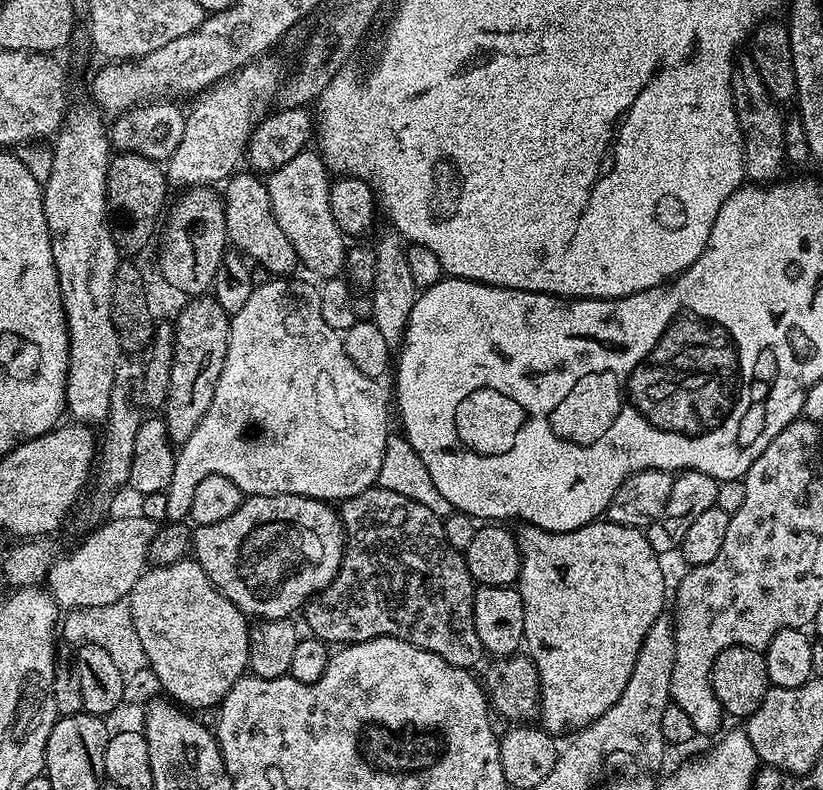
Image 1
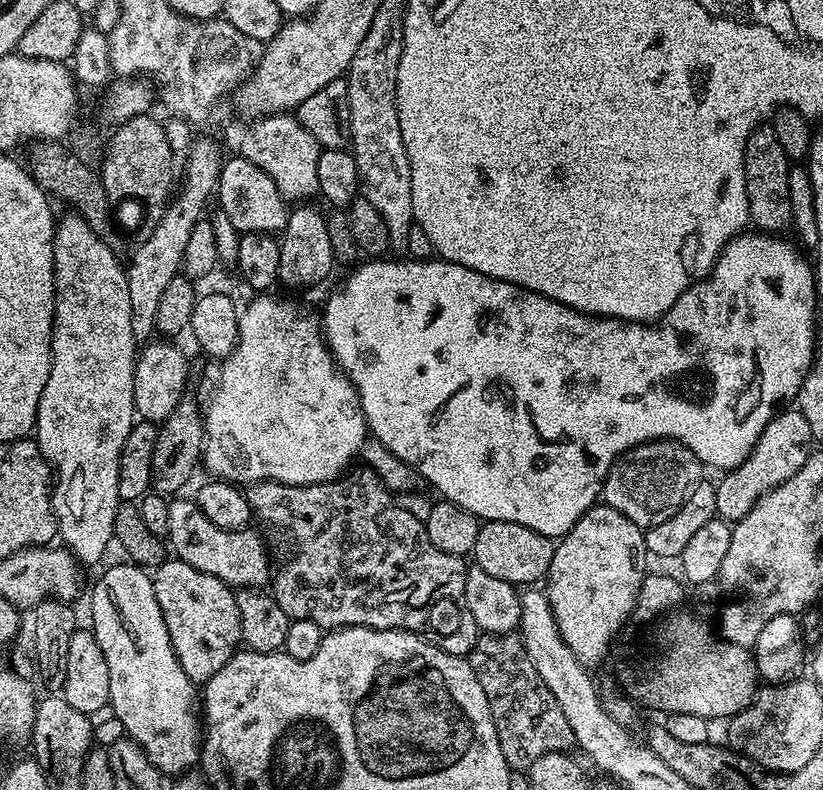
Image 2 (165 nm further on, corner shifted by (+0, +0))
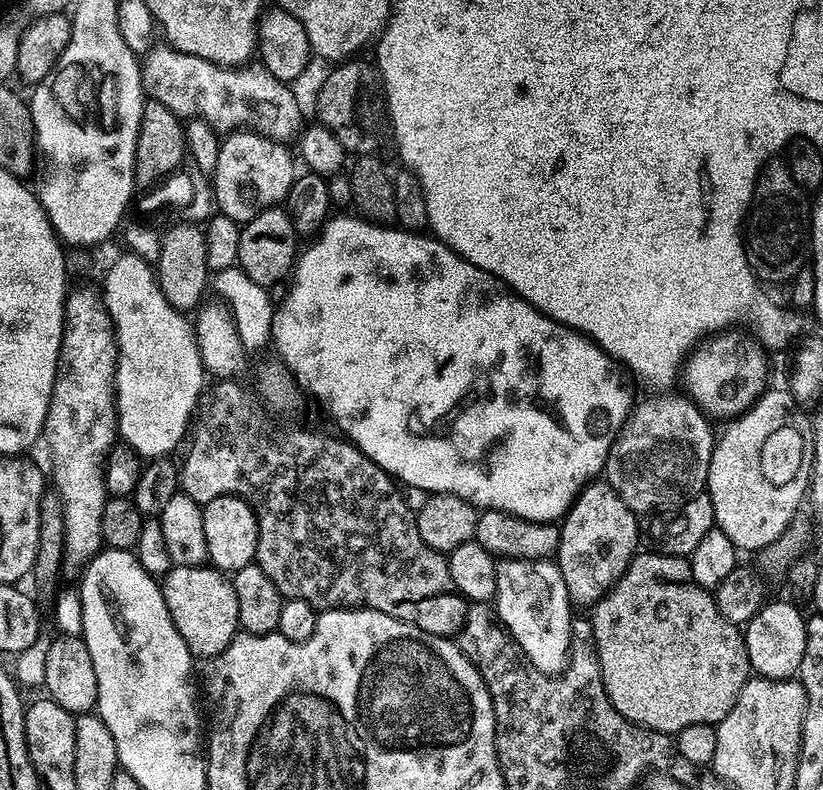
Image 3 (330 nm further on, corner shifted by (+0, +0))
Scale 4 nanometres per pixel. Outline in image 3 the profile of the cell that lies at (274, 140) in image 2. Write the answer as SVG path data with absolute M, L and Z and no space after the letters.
M171 46L153 47L142 60L142 79L145 93L168 107L174 115L188 118L197 108L199 115L217 133L227 134L240 127L248 127L270 136L274 140L287 141L288 135L299 133L300 104L289 85L284 84L263 66L219 68L206 58L194 58L194 54L178 52Z

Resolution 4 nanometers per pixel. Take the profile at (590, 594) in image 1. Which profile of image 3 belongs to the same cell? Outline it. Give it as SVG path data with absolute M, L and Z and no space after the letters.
M589 482L580 491L568 513L562 517L560 549L555 559L566 582L566 590L577 605L595 605L596 601L622 578L632 557L637 555L636 543L642 528L636 525L637 513L631 512L606 482Z

